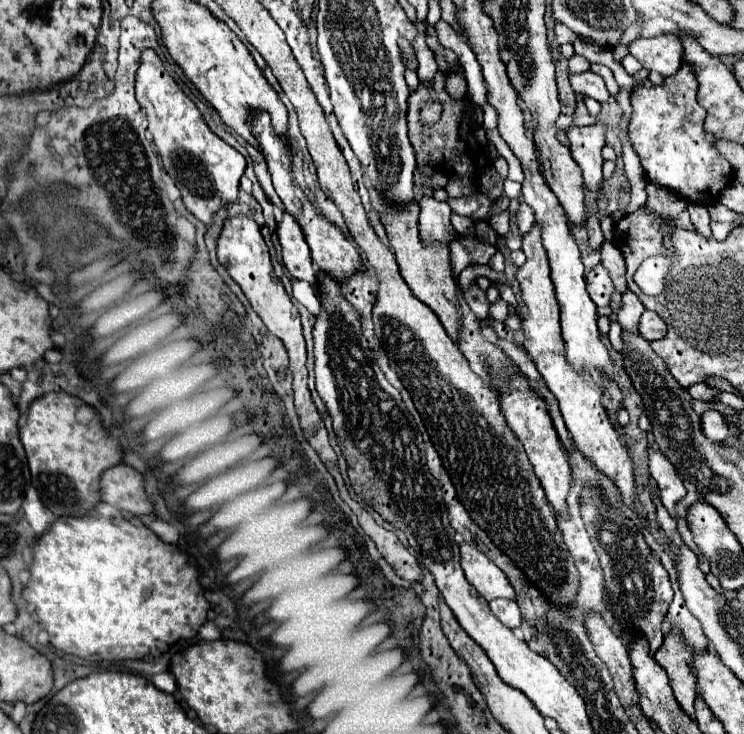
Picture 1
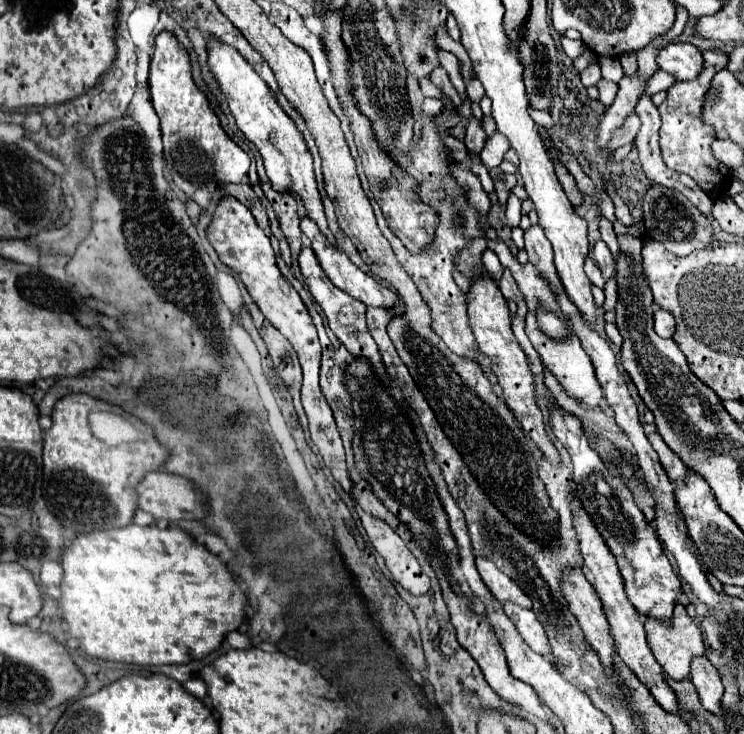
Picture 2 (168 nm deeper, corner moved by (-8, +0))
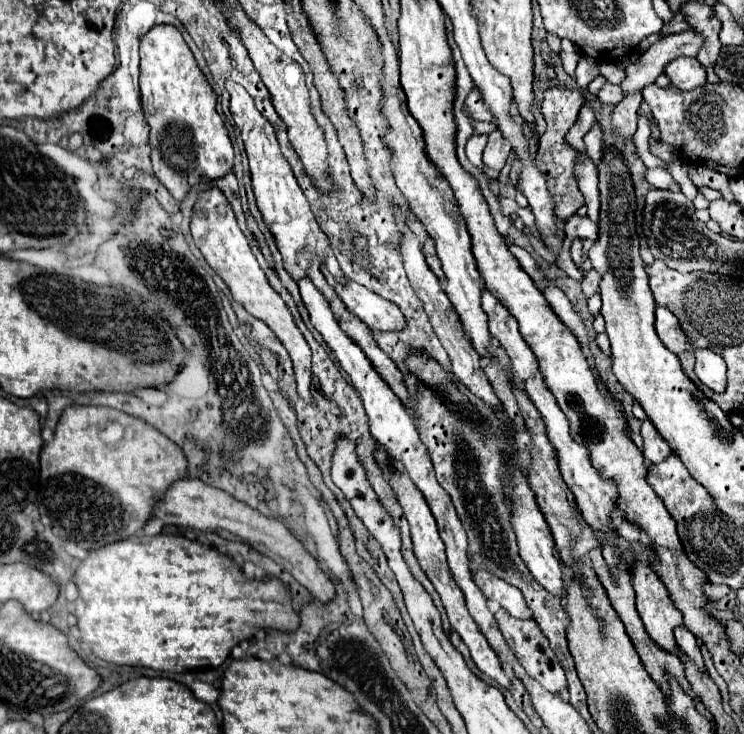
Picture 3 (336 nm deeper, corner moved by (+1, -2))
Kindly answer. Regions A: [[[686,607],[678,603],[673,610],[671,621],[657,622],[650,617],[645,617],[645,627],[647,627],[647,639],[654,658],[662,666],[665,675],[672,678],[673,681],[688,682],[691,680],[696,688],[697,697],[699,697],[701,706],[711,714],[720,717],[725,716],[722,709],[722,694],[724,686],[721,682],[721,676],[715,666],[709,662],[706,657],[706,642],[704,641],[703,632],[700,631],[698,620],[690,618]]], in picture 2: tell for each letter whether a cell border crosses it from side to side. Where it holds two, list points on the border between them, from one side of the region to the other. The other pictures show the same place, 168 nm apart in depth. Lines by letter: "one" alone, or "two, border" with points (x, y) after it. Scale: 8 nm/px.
A: two, border (705, 657), (696, 657), (691, 662), (690, 679)

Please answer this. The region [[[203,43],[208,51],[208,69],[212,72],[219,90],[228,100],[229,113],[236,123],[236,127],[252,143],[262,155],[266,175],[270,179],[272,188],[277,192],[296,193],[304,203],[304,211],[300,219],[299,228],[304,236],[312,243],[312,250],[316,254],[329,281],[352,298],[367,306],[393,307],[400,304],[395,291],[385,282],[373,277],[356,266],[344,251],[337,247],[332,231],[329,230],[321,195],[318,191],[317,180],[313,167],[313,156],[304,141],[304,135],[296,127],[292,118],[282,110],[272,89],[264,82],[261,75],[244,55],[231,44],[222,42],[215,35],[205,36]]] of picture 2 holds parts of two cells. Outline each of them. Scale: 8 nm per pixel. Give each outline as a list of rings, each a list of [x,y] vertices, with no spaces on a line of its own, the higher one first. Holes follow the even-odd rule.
[[[215,35],[205,36],[203,43],[208,51],[208,69],[220,86],[219,90],[228,100],[229,113],[236,127],[262,155],[266,175],[270,179],[272,188],[277,192],[291,191],[291,193],[298,194],[304,203],[303,214],[316,222],[322,234],[325,234],[327,239],[335,244],[335,238],[329,230],[321,195],[318,191],[313,156],[304,141],[304,135],[296,127],[292,118],[282,110],[272,89],[235,46],[222,42]]]
[[[302,214],[299,228],[304,236],[312,243],[311,248],[314,250],[314,254],[316,254],[320,266],[322,266],[333,286],[340,288],[340,290],[343,290],[343,292],[349,294],[352,298],[356,298],[359,302],[363,302],[363,304],[367,306],[396,308],[396,306],[400,304],[399,298],[393,289],[389,288],[385,282],[377,279],[377,277],[373,277],[371,273],[366,273],[356,266],[341,248],[331,243],[331,241],[327,239],[327,236],[322,234],[316,222]]]

